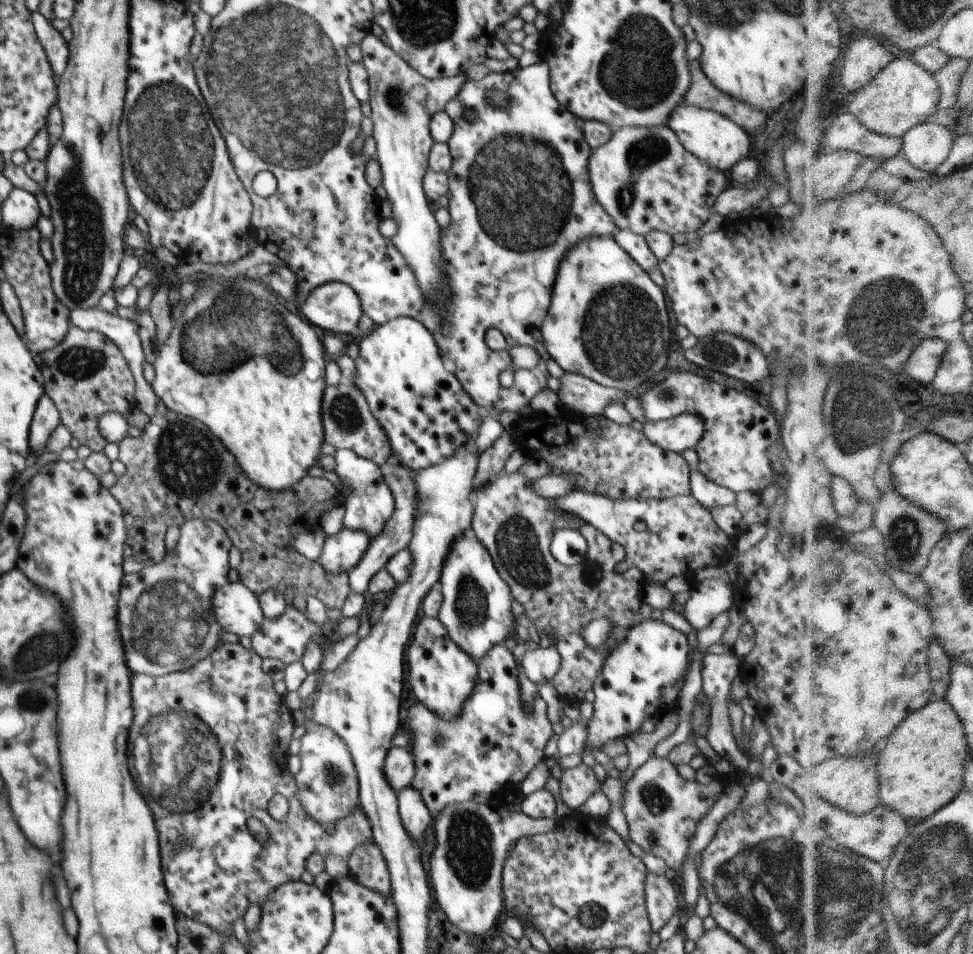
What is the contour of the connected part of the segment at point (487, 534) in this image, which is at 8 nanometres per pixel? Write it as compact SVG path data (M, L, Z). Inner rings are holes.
M506 470L498 472L490 484L475 487L472 497L472 520L474 522L471 523L471 529L476 538L488 550L500 578L510 587L513 600L522 604L527 618L532 620L539 630L545 630L549 627L552 630L552 632L548 630L548 636L542 635L539 644L542 648L554 646L556 652L560 654L560 669L556 678L558 695L564 701L576 700L575 705L580 704L585 700L586 692L593 690L596 678L600 676L606 658L626 638L628 630L632 630L636 624L643 621L640 605L644 603L642 594L646 587L645 576L636 566L627 563L625 550L620 544L607 538L592 524L580 520L578 516L560 512L558 504L556 504L556 508L552 508L552 499L534 494L530 480L519 472L509 475ZM562 528L578 530L586 538L588 550L584 562L578 565L564 566L556 562L554 556L550 554L552 536L556 530ZM594 618L608 618L614 624L610 640L596 650L588 648L580 638L580 630Z

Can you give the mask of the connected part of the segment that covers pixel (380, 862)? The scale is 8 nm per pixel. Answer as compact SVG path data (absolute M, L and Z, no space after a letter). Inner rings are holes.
M375 842L360 844L346 862L349 867L349 875L358 884L362 884L382 896L391 895L388 866Z

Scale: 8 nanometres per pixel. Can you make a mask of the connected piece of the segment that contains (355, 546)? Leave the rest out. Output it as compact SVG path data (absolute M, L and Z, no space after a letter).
M343 527L338 534L326 536L322 556L317 562L331 574L341 571L348 573L362 560L370 540L368 534L362 530L350 530Z

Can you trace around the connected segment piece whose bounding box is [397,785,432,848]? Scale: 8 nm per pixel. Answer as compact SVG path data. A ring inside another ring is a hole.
M412 785L406 786L400 794L397 794L397 800L398 812L404 830L422 848L424 846L424 834L432 817L430 812L428 812L428 808L424 806L424 800L422 800L420 792L416 792Z

